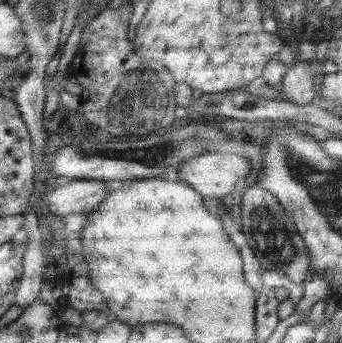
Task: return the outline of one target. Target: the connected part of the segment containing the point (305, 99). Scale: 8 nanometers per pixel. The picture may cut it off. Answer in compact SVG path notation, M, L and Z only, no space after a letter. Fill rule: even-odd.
M301 61L284 73L280 85L279 100L289 101L293 105L309 105L317 97L317 66Z

